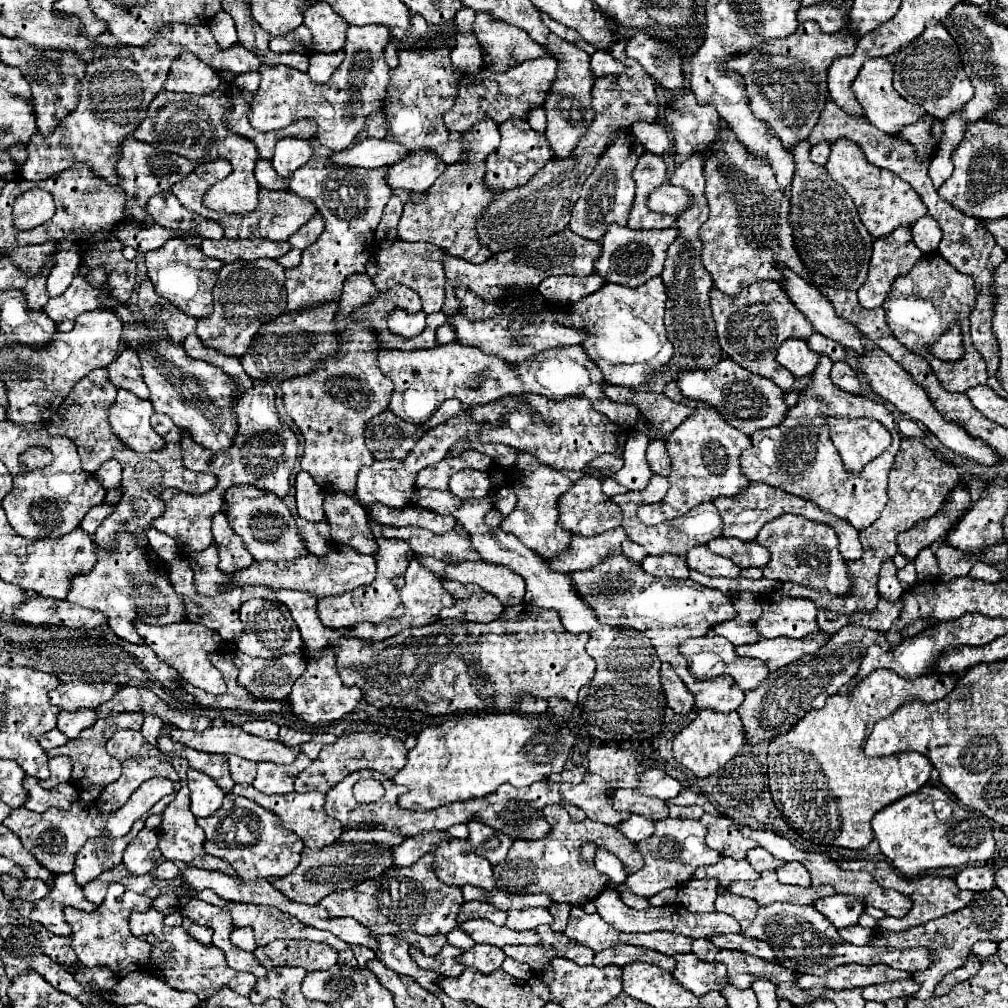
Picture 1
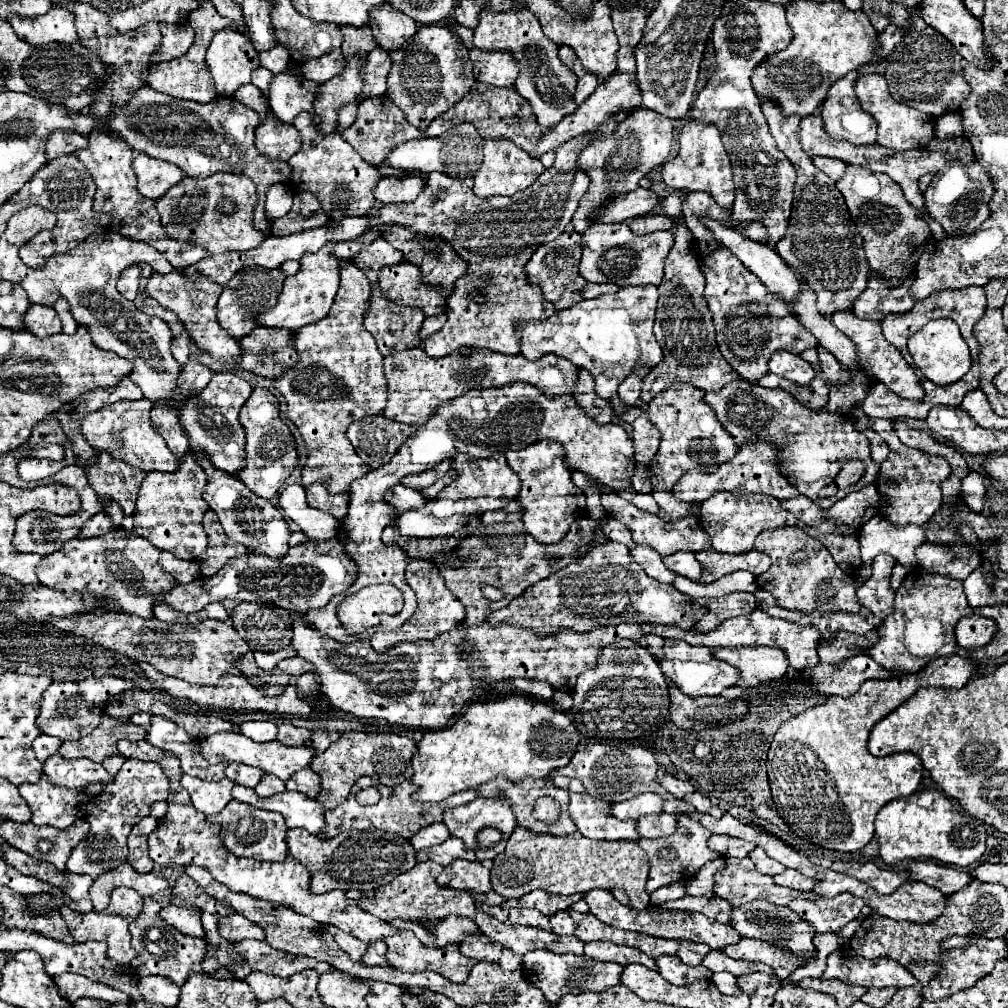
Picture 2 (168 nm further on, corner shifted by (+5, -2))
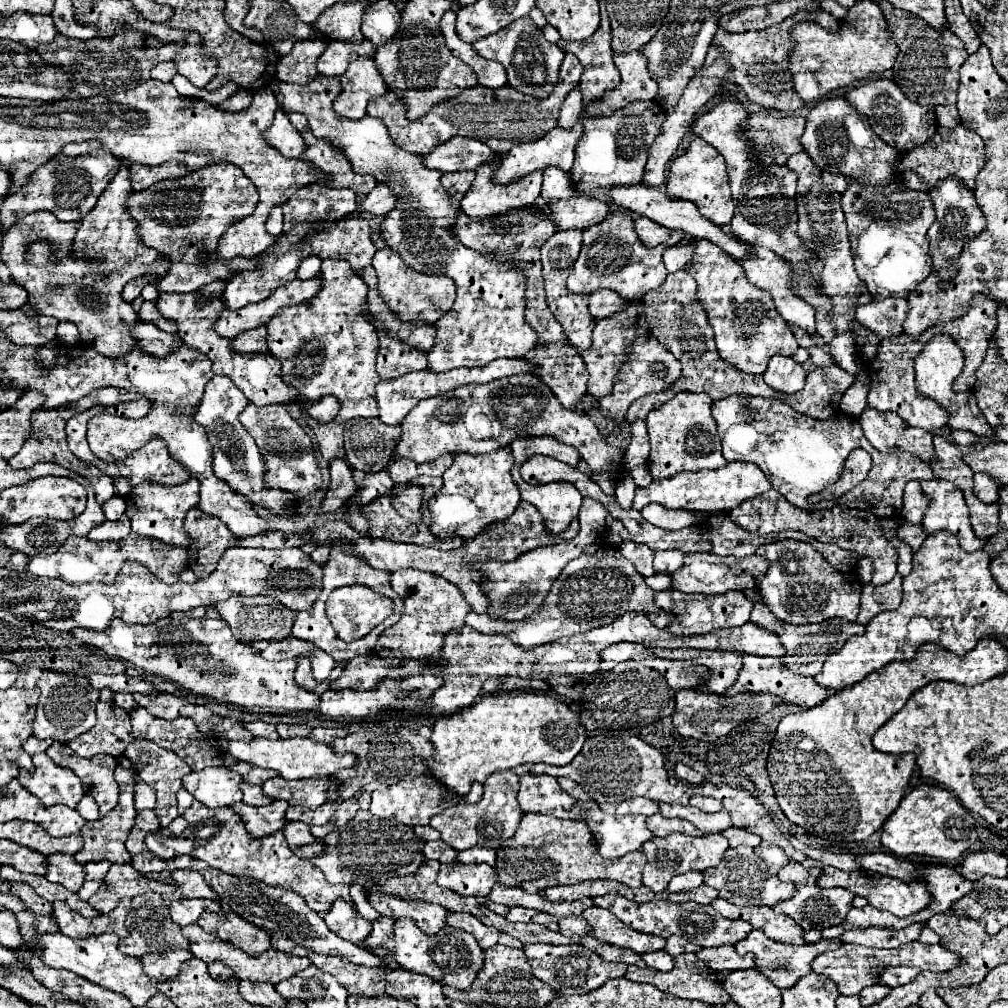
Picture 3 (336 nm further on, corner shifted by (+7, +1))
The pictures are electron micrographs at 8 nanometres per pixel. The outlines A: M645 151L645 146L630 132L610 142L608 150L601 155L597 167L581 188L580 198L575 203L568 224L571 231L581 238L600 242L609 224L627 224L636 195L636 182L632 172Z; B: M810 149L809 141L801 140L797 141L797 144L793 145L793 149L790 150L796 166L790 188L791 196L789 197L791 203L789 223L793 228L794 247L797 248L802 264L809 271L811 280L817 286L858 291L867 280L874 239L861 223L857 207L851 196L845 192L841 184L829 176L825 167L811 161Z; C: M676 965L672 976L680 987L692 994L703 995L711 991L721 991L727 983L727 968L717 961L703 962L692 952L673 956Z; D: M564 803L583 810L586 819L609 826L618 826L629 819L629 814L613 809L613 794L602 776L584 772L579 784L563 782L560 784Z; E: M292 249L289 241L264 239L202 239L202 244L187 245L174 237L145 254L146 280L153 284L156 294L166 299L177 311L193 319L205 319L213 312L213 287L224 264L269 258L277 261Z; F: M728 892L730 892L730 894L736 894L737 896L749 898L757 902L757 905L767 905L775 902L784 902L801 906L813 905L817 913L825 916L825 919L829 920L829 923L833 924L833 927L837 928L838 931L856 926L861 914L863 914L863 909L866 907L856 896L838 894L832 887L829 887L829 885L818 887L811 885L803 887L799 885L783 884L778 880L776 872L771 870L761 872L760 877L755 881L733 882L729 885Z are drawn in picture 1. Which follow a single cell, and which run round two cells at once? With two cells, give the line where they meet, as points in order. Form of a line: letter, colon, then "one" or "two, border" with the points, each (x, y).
A: one
B: one
C: one
D: one
E: two, border (199, 246), (206, 255), (210, 258), (216, 258), (222, 264)
F: two, border (837, 894), (826, 895), (811, 904)

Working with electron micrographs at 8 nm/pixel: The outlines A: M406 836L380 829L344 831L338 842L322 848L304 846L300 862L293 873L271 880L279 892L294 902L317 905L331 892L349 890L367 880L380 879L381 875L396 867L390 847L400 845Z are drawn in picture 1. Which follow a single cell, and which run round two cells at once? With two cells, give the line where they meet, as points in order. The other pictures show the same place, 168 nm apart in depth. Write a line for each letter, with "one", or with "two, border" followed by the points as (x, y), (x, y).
A: two, border (337, 842), (377, 842), (385, 843), (389, 847)

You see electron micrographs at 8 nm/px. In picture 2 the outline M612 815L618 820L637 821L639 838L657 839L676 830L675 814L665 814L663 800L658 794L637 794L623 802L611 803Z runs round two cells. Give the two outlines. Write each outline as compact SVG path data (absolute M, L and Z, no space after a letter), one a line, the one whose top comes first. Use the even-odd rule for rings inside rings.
M637 794L623 802L611 803L612 815L618 820L635 820L652 814L661 814L663 800L658 794Z
M664 811L661 814L652 814L638 818L636 831L639 834L639 838L657 839L664 836L669 836L676 830L675 814L665 814Z

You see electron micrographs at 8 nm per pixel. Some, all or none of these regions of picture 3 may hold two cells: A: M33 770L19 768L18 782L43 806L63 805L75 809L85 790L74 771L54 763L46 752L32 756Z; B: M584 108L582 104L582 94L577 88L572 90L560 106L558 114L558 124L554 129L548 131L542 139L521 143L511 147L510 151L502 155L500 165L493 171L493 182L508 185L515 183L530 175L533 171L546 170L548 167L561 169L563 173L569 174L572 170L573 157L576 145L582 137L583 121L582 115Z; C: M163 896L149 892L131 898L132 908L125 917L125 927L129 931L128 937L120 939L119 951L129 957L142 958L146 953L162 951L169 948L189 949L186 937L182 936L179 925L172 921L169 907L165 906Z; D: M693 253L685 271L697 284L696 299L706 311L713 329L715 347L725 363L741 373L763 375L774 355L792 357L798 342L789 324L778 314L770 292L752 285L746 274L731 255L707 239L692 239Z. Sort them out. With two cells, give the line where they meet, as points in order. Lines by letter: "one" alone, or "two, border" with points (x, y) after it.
A: one
B: two, border (581, 114), (573, 127), (565, 129), (559, 125), (557, 126)
C: one
D: one

